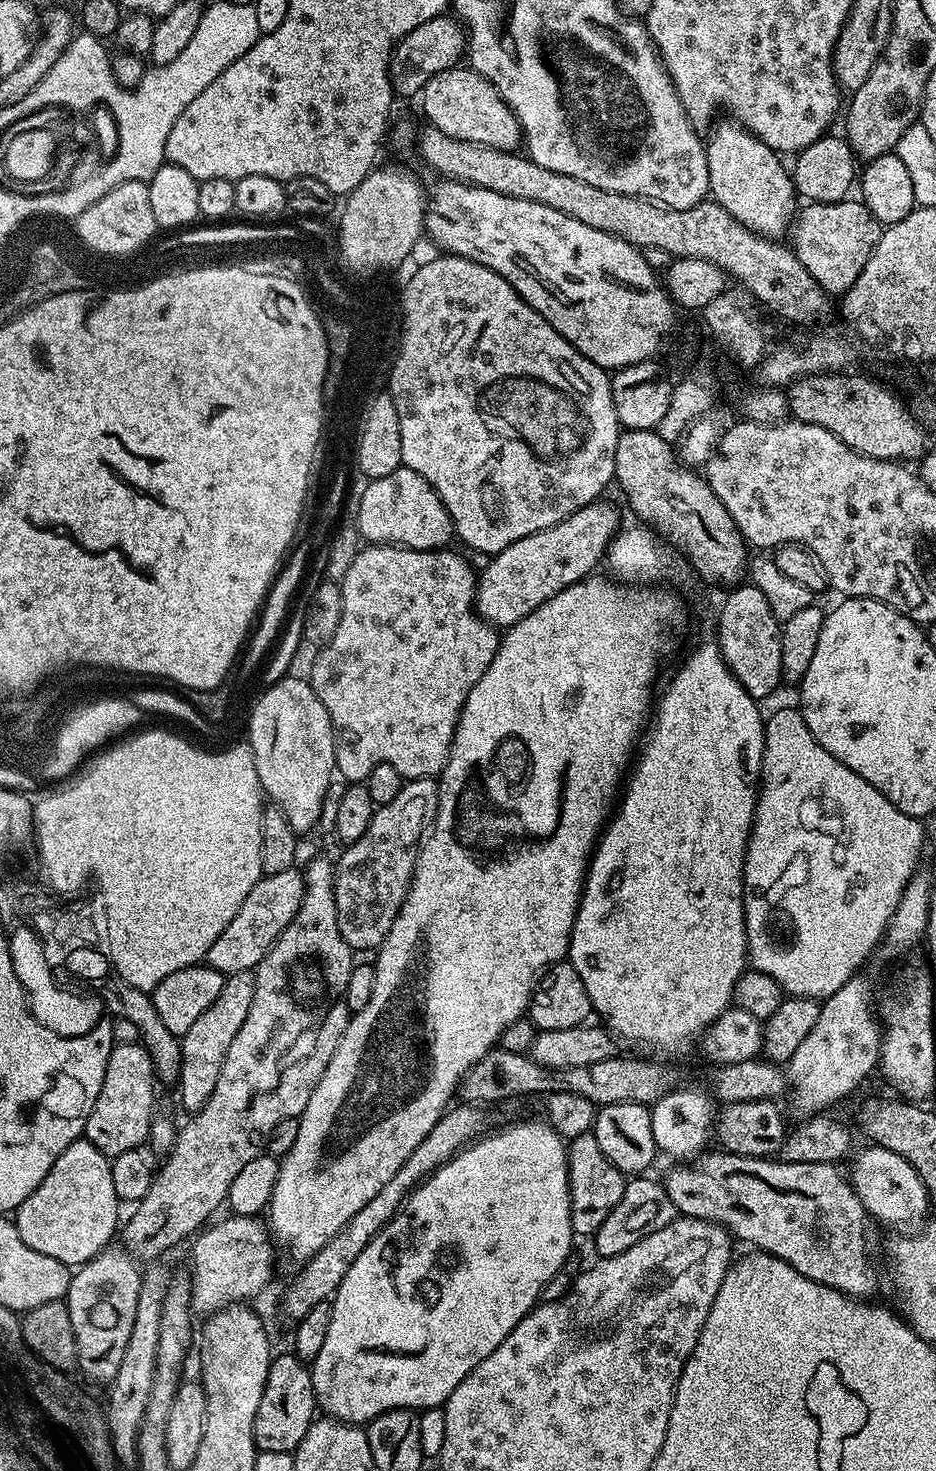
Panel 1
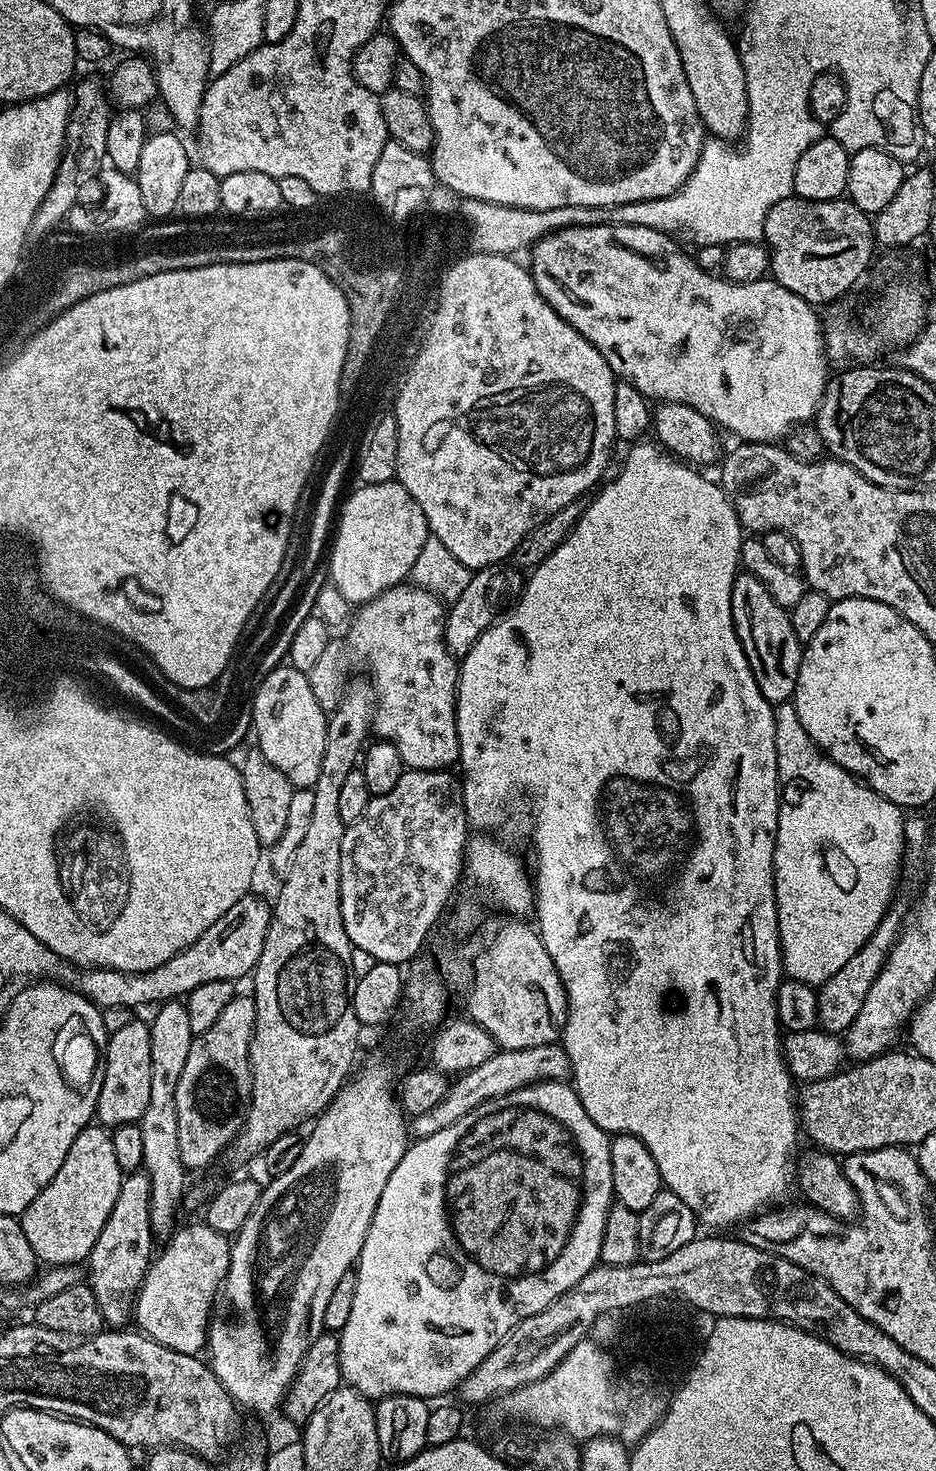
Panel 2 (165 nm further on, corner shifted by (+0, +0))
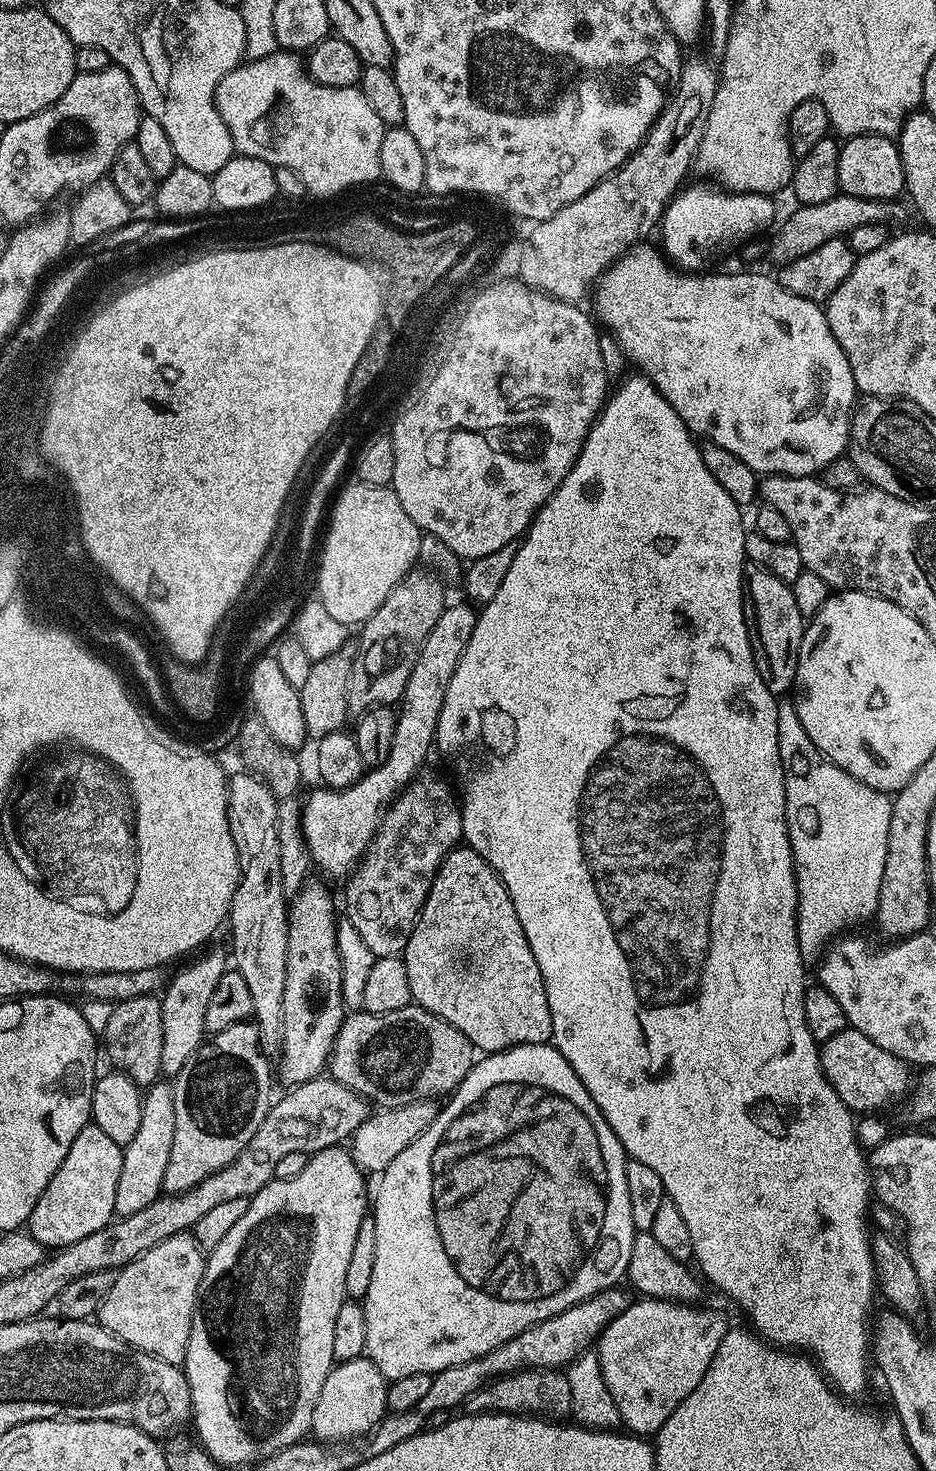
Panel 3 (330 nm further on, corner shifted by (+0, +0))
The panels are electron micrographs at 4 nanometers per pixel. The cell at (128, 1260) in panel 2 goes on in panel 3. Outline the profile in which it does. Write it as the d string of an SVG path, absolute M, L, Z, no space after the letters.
M157 1082L148 1085L143 1093L142 1122L138 1122L138 1134L123 1145L122 1174L118 1174L118 1190L114 1190L114 1213L117 1217L146 1210L146 1206L164 1192L170 1146L174 1146L174 1094L171 1083Z

